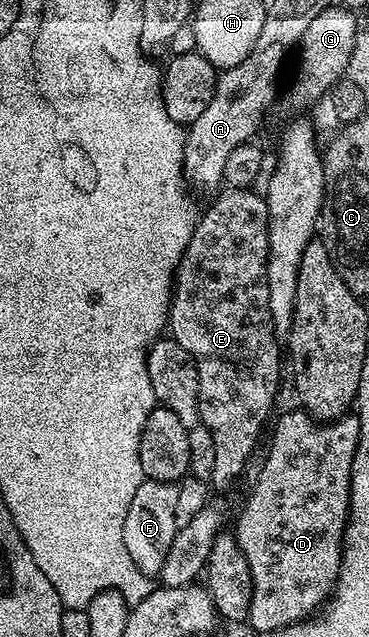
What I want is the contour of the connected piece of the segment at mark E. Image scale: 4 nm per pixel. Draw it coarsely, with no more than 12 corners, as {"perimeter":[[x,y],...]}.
{"perimeter":[[202,210],[170,336],[195,360],[210,484],[246,467],[279,393],[269,211]]}

